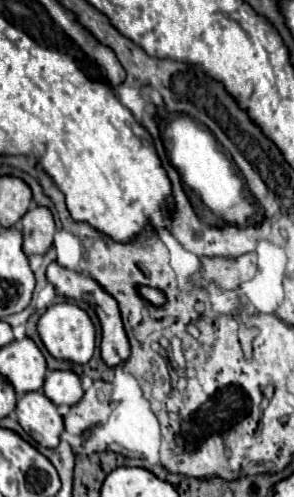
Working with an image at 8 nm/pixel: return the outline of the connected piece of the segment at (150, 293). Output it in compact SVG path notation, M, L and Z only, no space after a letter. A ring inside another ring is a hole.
M139 285L137 293L139 293L139 295L141 295L141 297L147 301L147 303L151 303L151 305L155 305L155 307L163 307L163 305L167 303L167 297L165 297L165 293L163 293L161 289Z

